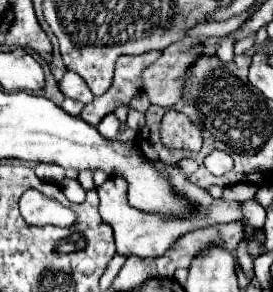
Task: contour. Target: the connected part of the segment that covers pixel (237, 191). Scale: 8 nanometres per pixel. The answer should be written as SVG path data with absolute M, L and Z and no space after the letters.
M237 184L237 186L229 186L223 192L223 200L233 200L233 202L241 202L245 198L253 198L257 192L255 184Z

